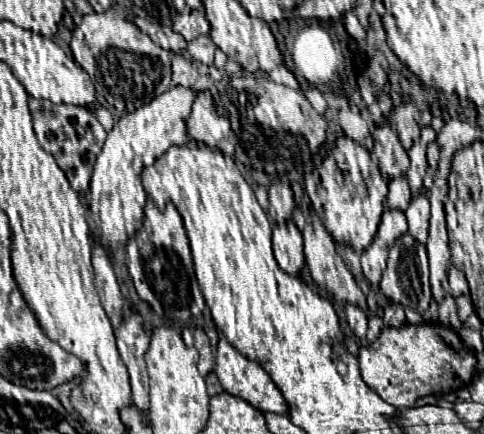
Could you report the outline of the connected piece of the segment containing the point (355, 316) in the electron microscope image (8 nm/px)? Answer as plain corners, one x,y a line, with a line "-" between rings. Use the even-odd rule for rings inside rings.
347,306
345,308
345,314
347,314
347,322
351,326
351,330
355,332
357,338
365,338
365,332
367,332
367,314
357,308
357,306

